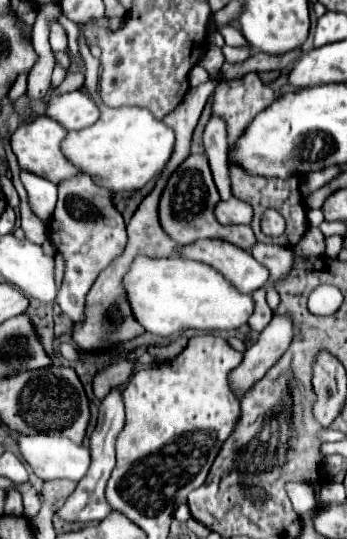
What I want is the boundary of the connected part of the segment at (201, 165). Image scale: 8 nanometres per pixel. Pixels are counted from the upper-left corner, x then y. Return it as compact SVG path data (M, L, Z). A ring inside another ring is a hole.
M198 153L190 155L170 175L166 183L166 189L160 197L160 225L178 245L188 245L198 239L226 239L228 243L234 243L236 247L250 251L250 247L256 243L250 225L220 225L214 219L214 205L218 201L220 201L218 189L212 181L206 155L198 155Z

